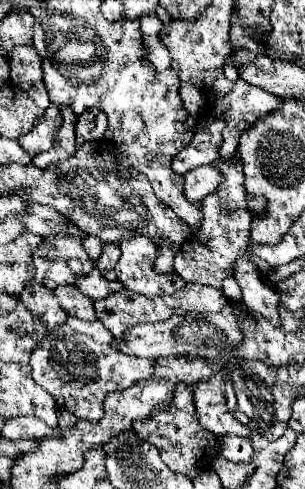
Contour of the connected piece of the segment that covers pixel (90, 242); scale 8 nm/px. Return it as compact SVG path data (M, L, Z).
M88 236L88 238L84 240L84 250L86 250L86 254L90 256L92 262L96 262L96 258L100 256L100 248L102 248L102 240L100 240L100 238Z

